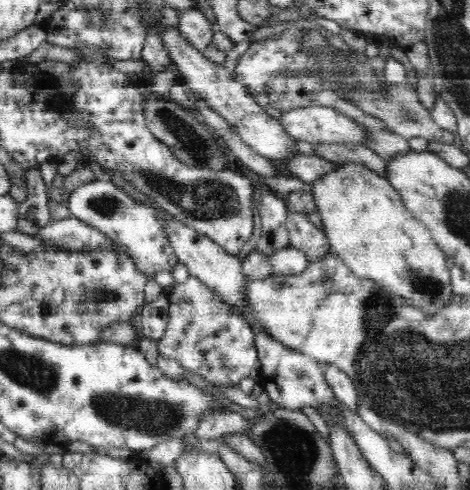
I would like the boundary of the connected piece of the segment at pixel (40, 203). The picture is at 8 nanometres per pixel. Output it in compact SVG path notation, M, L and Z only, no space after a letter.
M26 169L25 175L28 196L18 206L17 232L36 236L37 232L44 229L51 219L46 195L48 187L42 181L40 170Z

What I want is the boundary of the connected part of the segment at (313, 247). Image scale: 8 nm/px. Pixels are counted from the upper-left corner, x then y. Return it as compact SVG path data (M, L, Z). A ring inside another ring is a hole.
M289 208L286 225L290 246L304 252L309 261L318 261L320 257L326 257L331 252L326 234L322 229L316 228L307 215Z

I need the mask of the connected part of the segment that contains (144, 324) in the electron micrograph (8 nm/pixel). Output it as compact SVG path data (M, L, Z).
M164 292L156 300L146 302L144 306L141 306L136 321L140 324L140 330L142 330L144 338L157 341L162 338L167 329L169 306L169 298Z

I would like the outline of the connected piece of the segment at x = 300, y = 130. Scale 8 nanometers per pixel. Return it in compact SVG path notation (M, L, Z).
M321 106L282 110L280 125L292 138L312 144L355 144L366 147L368 133L354 119Z

